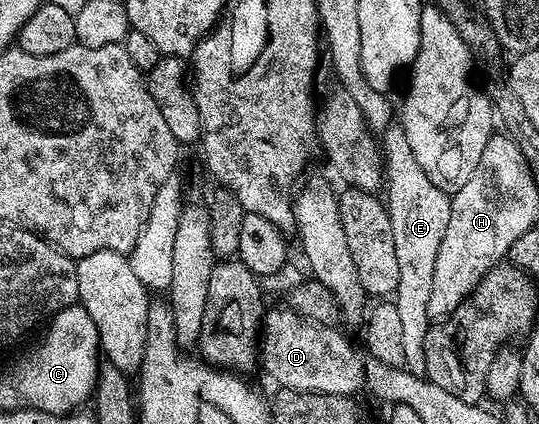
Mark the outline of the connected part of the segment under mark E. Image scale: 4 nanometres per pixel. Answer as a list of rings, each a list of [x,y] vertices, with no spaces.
[[[390,124],[383,131],[383,176],[387,181],[387,190],[389,186],[389,198],[387,197],[387,205],[391,216],[391,232],[395,236],[395,260],[399,260],[399,284],[397,285],[397,293],[395,301],[399,308],[399,324],[403,331],[403,356],[405,357],[405,366],[411,373],[421,376],[425,374],[425,358],[427,344],[425,341],[429,338],[429,325],[431,319],[429,317],[429,305],[431,304],[431,284],[435,284],[435,256],[439,252],[439,248],[443,244],[443,236],[447,232],[447,224],[451,216],[451,198],[445,191],[435,188],[435,184],[431,184],[431,180],[427,180],[427,174],[423,172],[423,168],[419,168],[419,160],[415,160],[415,156],[411,152],[411,144],[407,144],[407,136],[405,135],[405,127],[400,124]]]

